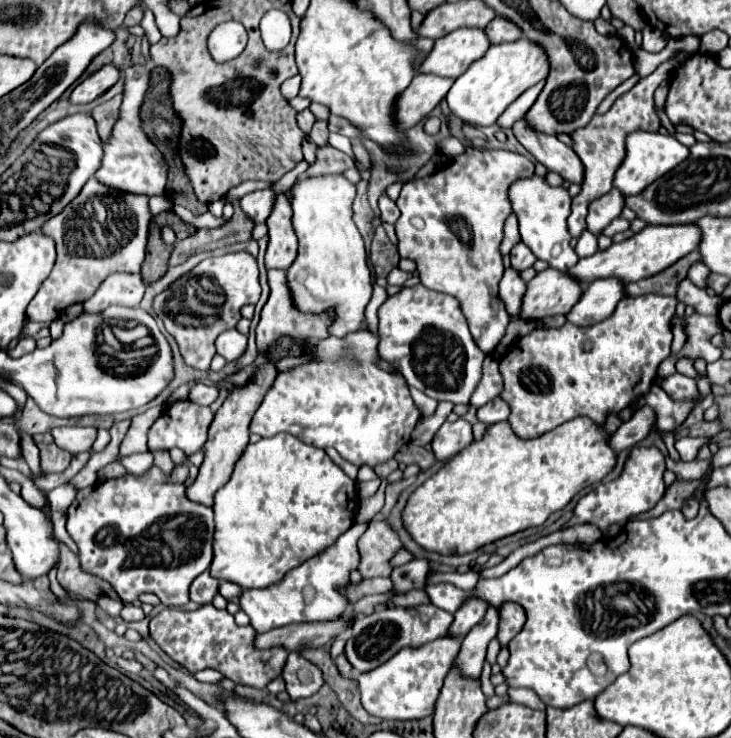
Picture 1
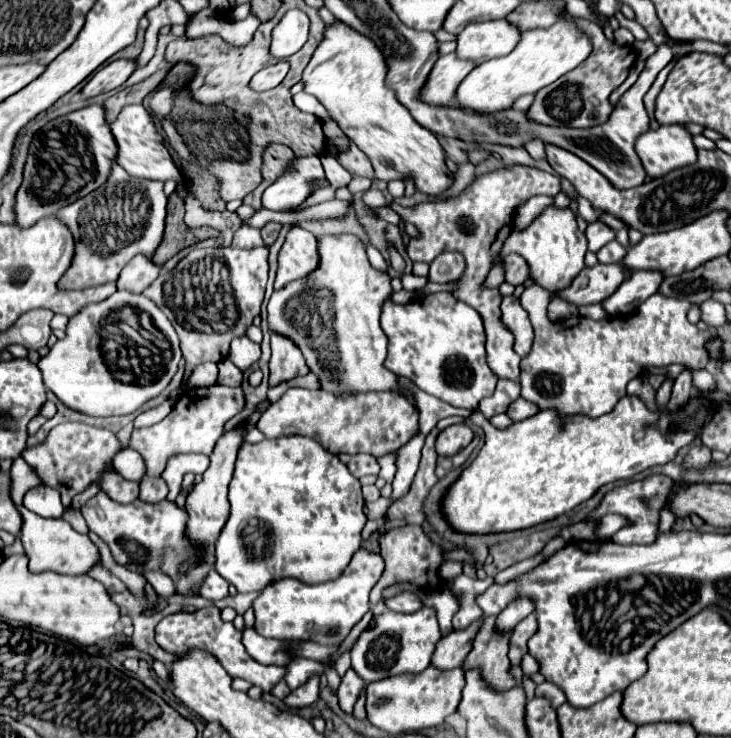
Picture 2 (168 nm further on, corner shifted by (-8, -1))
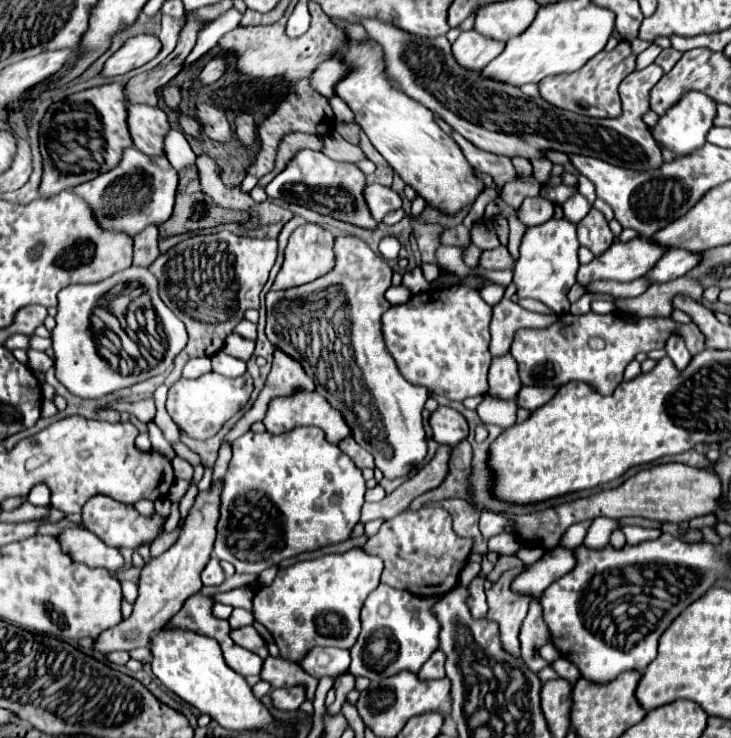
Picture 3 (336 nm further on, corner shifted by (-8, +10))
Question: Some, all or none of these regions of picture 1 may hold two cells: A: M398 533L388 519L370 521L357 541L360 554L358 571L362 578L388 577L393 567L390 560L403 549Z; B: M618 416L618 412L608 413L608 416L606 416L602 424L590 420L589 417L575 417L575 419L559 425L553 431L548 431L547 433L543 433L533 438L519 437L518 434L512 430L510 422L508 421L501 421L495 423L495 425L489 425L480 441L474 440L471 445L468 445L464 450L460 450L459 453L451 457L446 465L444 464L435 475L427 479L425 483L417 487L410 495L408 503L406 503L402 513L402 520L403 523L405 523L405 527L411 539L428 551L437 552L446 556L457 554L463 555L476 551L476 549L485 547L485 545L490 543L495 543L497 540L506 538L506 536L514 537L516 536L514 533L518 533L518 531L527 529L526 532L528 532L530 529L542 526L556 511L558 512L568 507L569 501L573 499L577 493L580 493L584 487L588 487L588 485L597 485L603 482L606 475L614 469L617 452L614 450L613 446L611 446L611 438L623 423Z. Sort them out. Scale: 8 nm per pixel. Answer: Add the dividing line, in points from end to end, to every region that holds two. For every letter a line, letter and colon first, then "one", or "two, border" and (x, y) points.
A: one
B: one

